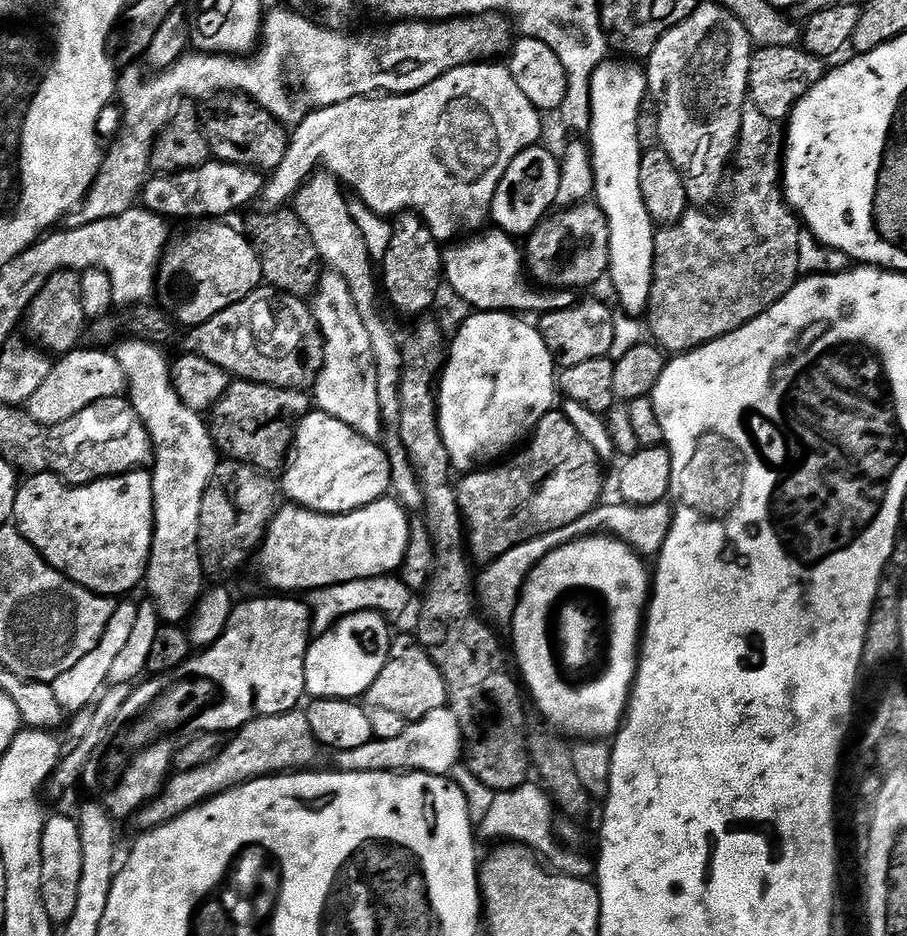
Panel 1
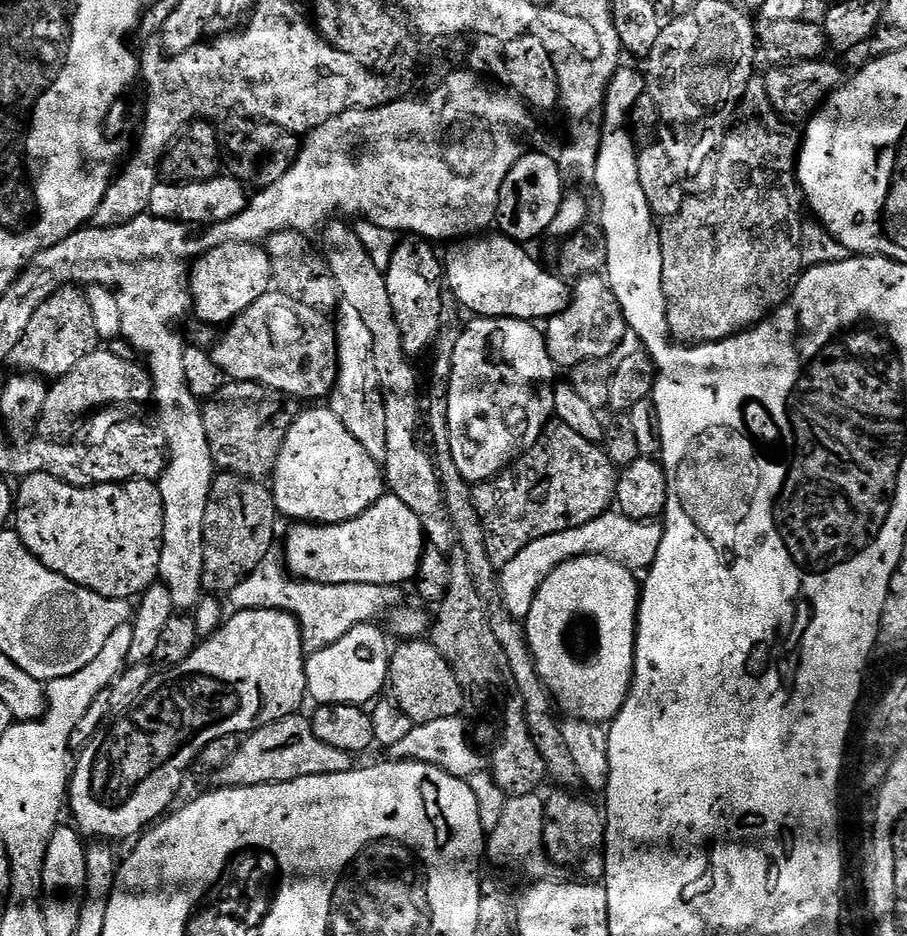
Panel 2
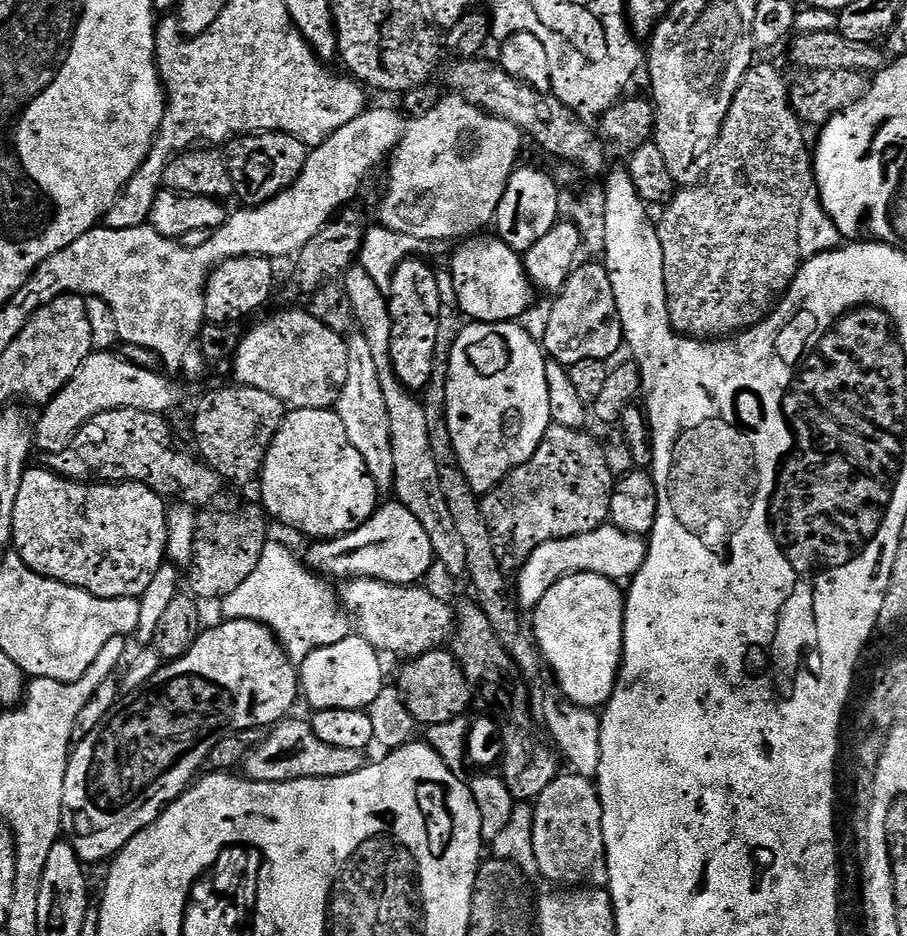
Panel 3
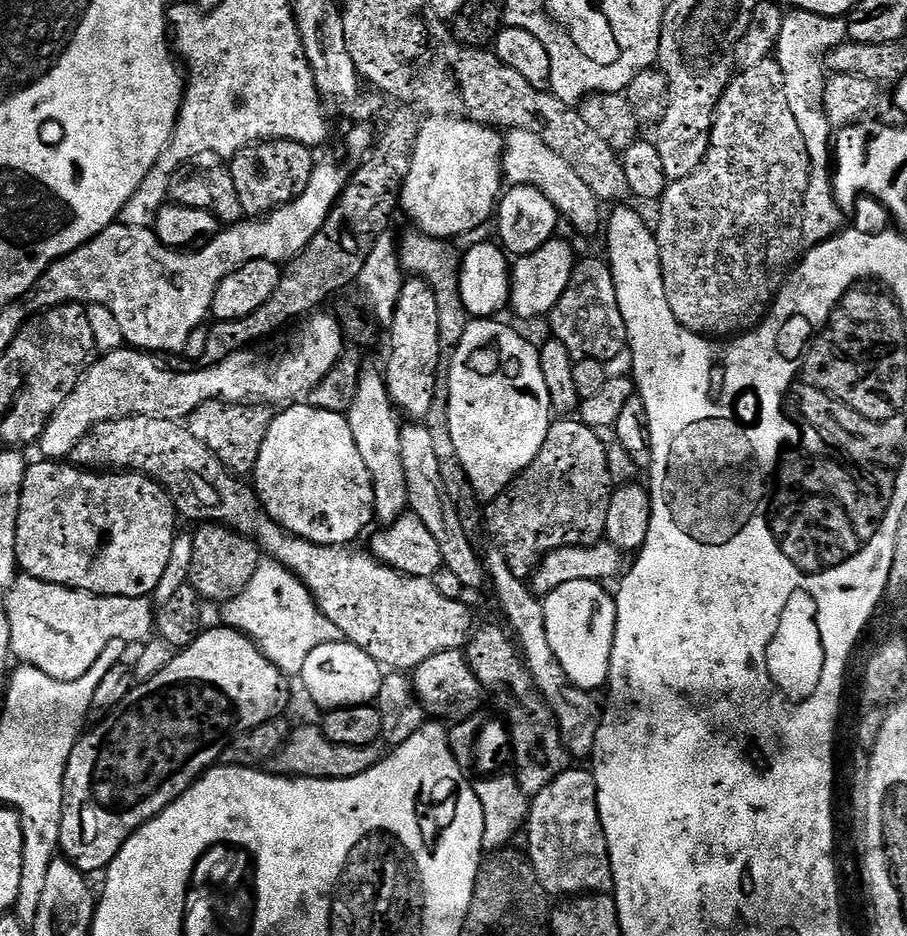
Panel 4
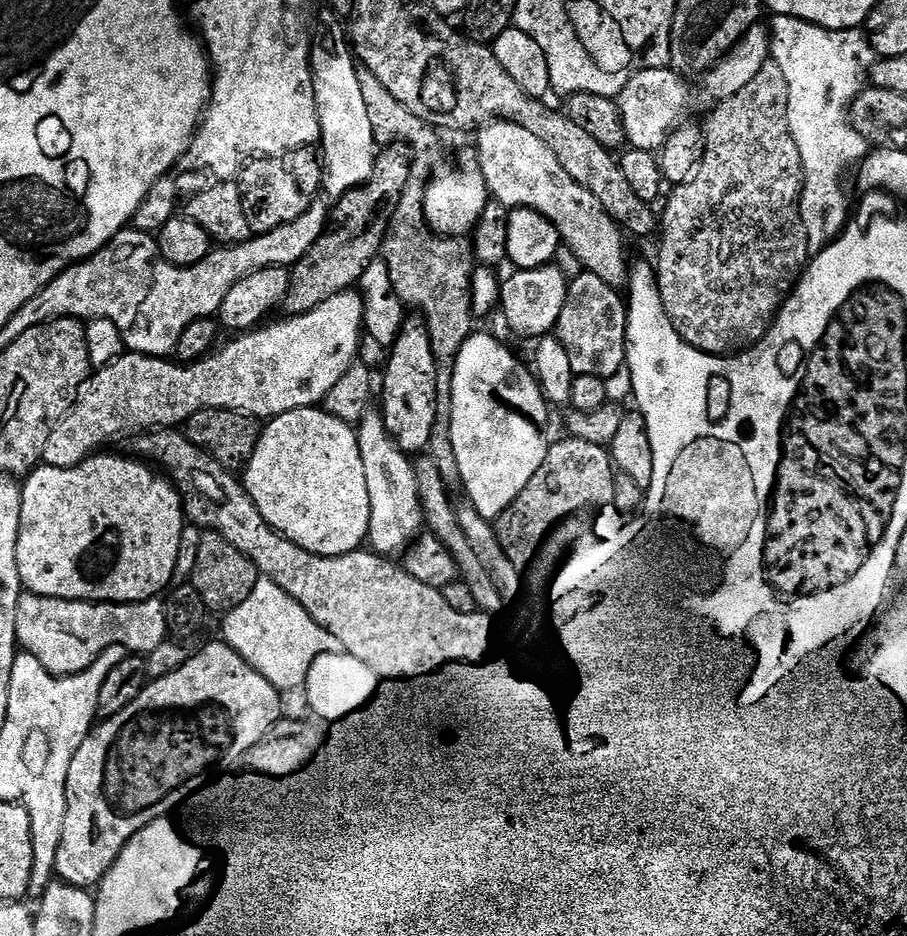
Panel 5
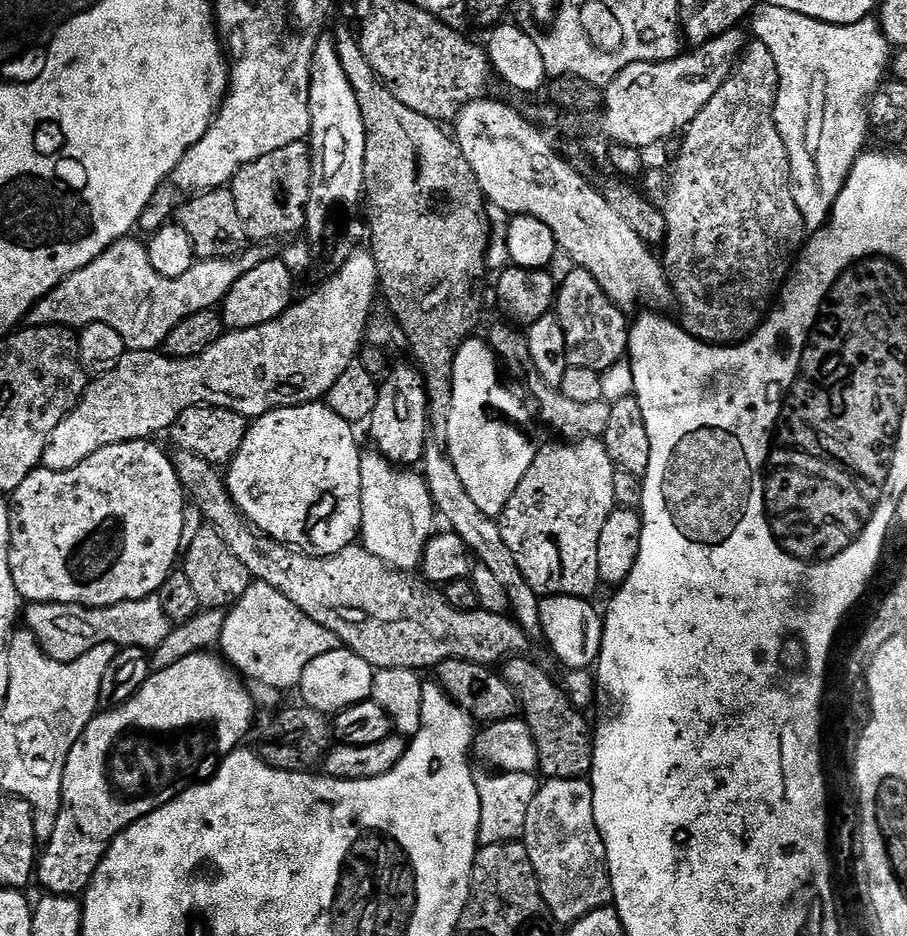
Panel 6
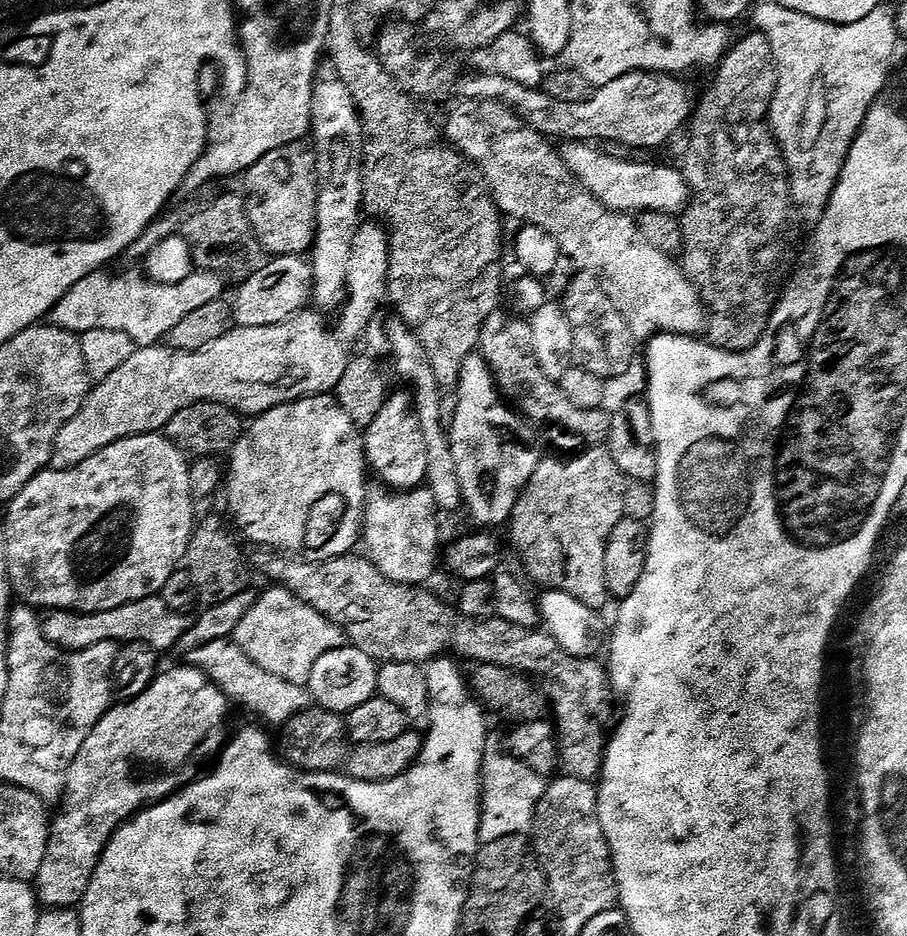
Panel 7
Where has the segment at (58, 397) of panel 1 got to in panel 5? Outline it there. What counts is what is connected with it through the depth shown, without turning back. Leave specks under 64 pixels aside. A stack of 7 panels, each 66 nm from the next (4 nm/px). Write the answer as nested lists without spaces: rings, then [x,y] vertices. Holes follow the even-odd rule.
[[[347,290],[327,298],[309,312],[283,319],[277,324],[268,322],[237,335],[240,337],[230,341],[221,352],[213,351],[203,360],[173,362],[168,358],[125,351],[114,362],[95,369],[81,386],[72,409],[54,426],[46,442],[43,463],[55,468],[73,468],[93,455],[103,440],[112,440],[123,432],[180,426],[204,408],[225,408],[227,412],[243,412],[246,416],[267,422],[273,416],[281,416],[290,410],[319,405],[338,384],[338,378],[342,378],[342,374],[357,363],[361,337],[365,331],[364,299],[359,291]]]

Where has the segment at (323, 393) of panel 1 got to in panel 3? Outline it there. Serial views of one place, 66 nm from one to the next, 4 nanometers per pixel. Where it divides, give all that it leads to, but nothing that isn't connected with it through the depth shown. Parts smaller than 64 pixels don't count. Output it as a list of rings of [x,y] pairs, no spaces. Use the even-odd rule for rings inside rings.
[[[359,330],[347,337],[348,342],[348,377],[346,386],[338,398],[335,411],[340,416],[342,426],[346,426],[346,438],[354,445],[354,450],[362,454],[362,462],[366,462],[366,470],[370,478],[374,478],[377,489],[392,488],[394,482],[394,454],[390,446],[390,418],[386,414],[386,398],[382,398],[382,386],[378,386],[378,366],[374,366],[374,357],[370,346],[366,346],[366,338]]]

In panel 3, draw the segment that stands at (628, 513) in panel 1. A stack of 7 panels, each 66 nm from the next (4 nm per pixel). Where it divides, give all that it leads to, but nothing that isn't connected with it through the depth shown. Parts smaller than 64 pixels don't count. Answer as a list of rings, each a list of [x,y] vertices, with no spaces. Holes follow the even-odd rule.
[[[605,522],[586,534],[542,542],[524,559],[515,573],[514,596],[521,609],[534,610],[538,602],[542,602],[546,590],[550,590],[550,586],[554,586],[554,582],[558,582],[563,576],[589,572],[602,574],[617,582],[628,582],[638,574],[638,570],[642,570],[647,557],[648,540],[645,537],[623,532],[612,523]]]

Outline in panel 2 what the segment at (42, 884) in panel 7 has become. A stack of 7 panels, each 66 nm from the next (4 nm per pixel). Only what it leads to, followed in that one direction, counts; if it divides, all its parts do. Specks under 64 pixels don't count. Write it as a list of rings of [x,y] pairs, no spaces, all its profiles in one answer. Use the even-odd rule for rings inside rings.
[[[266,608],[233,611],[220,629],[201,639],[184,661],[153,674],[127,712],[109,719],[79,749],[77,756],[80,757],[77,760],[75,757],[66,797],[67,807],[70,812],[72,808],[72,816],[76,819],[75,827],[85,837],[103,838],[108,842],[123,836],[139,837],[177,803],[180,775],[193,767],[206,744],[223,735],[254,732],[264,724],[283,716],[295,716],[301,711],[300,703],[308,696],[305,663],[300,627],[289,612]]]

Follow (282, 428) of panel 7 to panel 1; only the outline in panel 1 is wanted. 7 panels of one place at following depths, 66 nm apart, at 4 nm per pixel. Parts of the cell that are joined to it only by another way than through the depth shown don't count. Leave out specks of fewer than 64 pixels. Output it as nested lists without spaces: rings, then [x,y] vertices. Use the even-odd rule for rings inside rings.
[[[319,410],[309,411],[307,416],[300,419],[296,428],[294,447],[290,452],[290,459],[283,469],[282,496],[285,501],[301,508],[309,508],[312,512],[325,512],[337,516],[343,512],[353,512],[364,508],[375,500],[383,500],[389,495],[392,486],[392,464],[388,460],[388,453],[375,440],[368,440],[358,434],[350,426],[339,424],[333,416],[327,416]]]

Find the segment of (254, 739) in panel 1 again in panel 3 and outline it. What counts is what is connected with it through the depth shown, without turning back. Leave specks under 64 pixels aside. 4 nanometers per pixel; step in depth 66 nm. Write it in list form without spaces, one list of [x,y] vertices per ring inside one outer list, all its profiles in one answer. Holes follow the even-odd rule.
[[[285,718],[267,733],[260,745],[253,748],[242,763],[242,772],[247,779],[258,782],[290,782],[306,778],[342,778],[346,774],[358,774],[366,763],[364,752],[345,750],[339,746],[330,746],[314,734],[307,719],[292,720]]]

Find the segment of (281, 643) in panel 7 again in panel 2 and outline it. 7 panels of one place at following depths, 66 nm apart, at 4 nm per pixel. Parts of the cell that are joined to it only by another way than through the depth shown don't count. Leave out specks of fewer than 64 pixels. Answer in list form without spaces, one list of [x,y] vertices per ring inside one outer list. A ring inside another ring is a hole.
[[[269,554],[250,575],[230,593],[232,608],[266,608],[289,612],[298,622],[305,653],[311,654],[330,646],[357,624],[371,624],[391,613],[401,603],[401,589],[391,584],[315,584],[297,580],[275,555]]]

